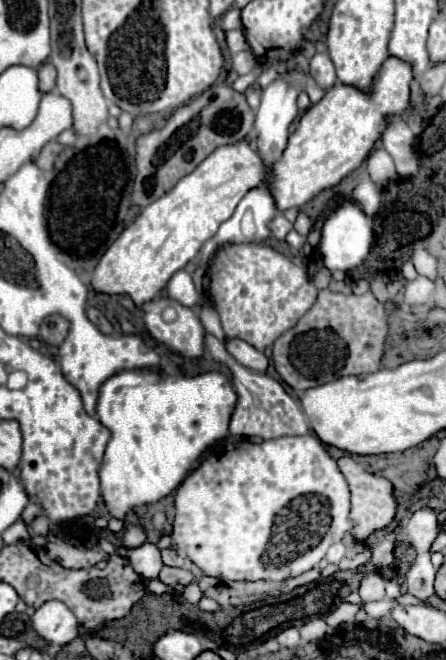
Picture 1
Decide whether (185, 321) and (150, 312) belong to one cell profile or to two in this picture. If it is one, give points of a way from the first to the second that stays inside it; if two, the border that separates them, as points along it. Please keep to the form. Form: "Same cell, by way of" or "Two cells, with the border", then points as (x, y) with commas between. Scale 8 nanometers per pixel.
Same cell, by way of (176, 306), (170, 303)

